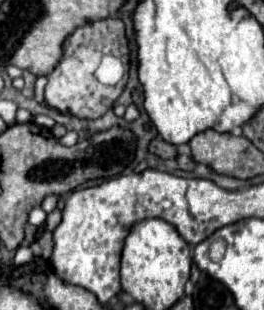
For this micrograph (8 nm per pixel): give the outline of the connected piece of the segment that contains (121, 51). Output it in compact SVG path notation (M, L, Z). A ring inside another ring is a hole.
M105 18L97 22L89 22L75 32L67 36L63 42L63 56L59 64L53 68L53 72L47 76L47 86L45 86L45 102L63 112L63 114L73 114L79 118L99 118L103 116L119 98L119 94L125 88L127 78L123 78L117 86L103 86L95 78L95 68L99 66L101 58L105 54L121 58L125 64L129 62L129 48L127 48L127 38L125 38L125 24L117 18Z

